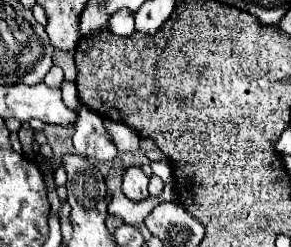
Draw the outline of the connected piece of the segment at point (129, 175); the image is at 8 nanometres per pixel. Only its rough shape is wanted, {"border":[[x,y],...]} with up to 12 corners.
{"border":[[139,167],[123,173],[123,193],[131,201],[149,197],[149,177]]}

